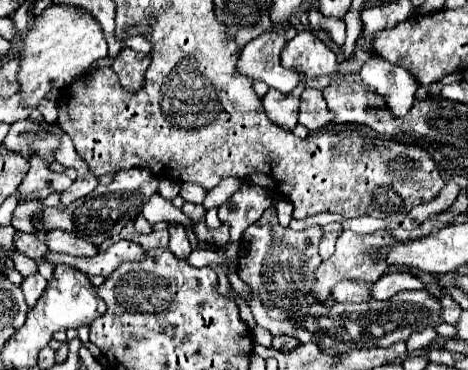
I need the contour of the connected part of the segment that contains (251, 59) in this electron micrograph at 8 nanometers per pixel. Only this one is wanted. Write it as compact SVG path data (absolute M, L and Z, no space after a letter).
M266 31L252 39L240 55L240 71L252 79L266 81L270 88L287 94L299 83L302 73L296 69L286 69L280 65L280 50L285 45L286 35Z

